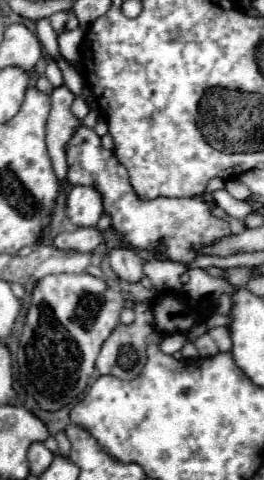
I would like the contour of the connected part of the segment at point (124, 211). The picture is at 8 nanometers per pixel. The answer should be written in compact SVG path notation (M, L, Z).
M80 125L70 141L66 143L66 161L68 161L68 181L70 185L88 185L98 189L104 205L104 213L112 219L112 229L120 235L122 243L134 249L148 249L156 253L160 261L194 261L194 247L198 243L214 243L222 235L230 235L230 227L224 219L212 213L214 203L200 197L192 199L170 199L158 197L152 201L142 201L134 193L128 171L120 165L112 151L106 151L100 143L100 137L94 129Z

